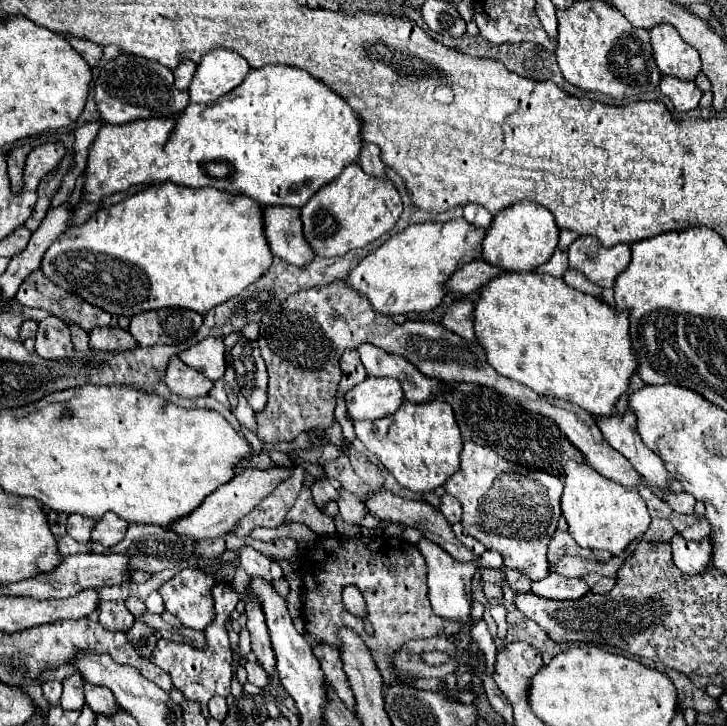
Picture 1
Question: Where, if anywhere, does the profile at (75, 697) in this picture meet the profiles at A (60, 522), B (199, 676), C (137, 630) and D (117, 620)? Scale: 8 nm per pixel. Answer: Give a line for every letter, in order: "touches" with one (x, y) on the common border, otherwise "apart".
A: apart
B: apart
C: apart
D: apart

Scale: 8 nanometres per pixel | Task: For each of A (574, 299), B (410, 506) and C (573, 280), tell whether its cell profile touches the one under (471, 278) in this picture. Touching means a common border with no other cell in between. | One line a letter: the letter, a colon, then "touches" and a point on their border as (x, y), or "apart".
A: touches (493, 279)
B: apart
C: apart

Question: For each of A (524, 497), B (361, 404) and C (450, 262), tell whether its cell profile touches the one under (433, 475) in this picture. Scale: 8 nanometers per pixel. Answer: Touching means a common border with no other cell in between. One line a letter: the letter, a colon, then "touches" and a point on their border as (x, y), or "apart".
A: touches (459, 463)
B: touches (379, 417)
C: apart

